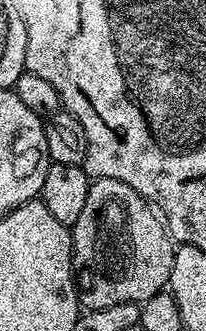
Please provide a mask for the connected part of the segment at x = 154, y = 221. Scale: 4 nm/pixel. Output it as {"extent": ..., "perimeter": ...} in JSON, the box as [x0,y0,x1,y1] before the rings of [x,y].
{"extent":[70,178,174,310],"perimeter":[[[95,178],[88,186],[86,207],[82,207],[82,215],[70,232],[74,280],[85,310],[127,301],[143,303],[167,286],[174,242],[153,206],[134,187],[118,179]]]}

